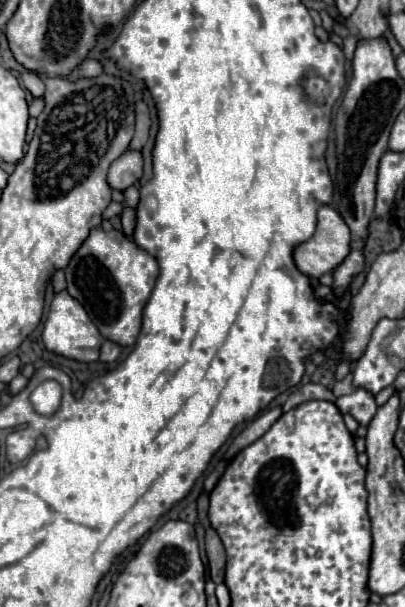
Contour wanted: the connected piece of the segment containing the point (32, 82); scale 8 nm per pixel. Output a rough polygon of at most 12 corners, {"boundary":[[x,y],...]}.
{"boundary":[[21,72],[25,88],[33,96],[45,94],[45,84],[37,74]]}

